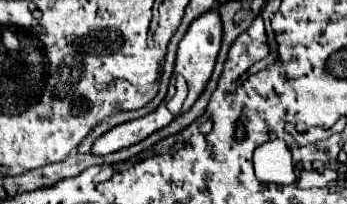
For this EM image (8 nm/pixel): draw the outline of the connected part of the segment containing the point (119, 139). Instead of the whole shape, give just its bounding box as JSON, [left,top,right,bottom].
[91,82,175,154]

